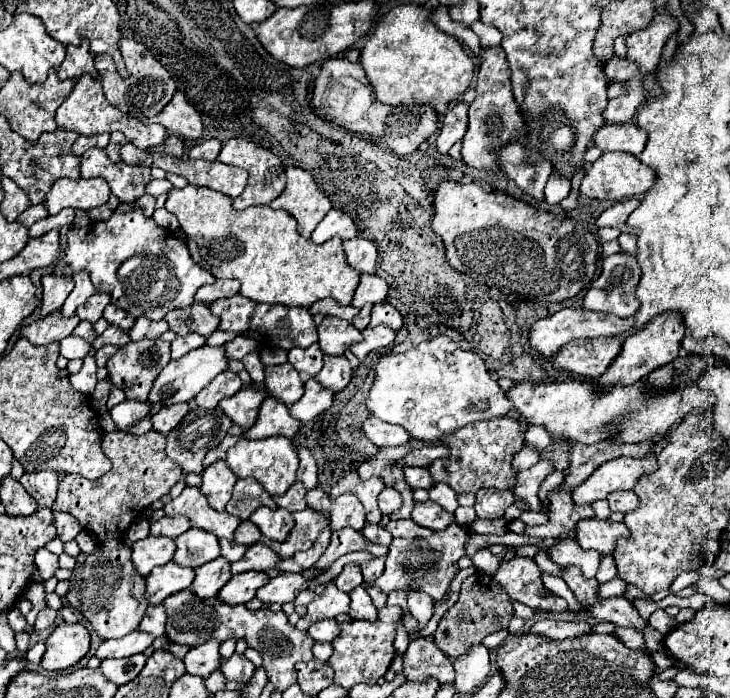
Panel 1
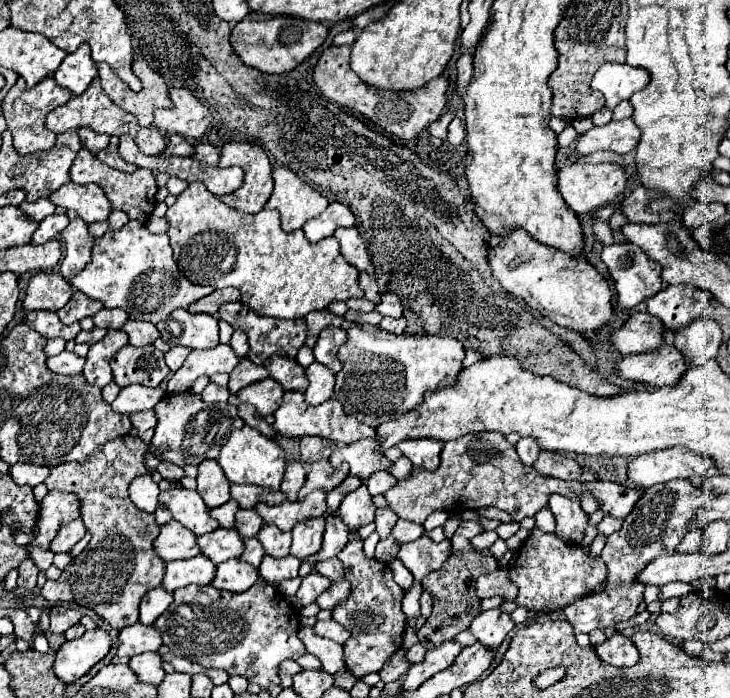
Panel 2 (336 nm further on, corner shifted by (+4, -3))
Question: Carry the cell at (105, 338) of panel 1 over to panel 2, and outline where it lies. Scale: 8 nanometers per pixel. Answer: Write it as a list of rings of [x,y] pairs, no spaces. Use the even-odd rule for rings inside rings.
[[[107,331],[105,339],[93,343],[89,347],[89,353],[85,357],[85,369],[83,369],[83,375],[85,379],[95,385],[95,387],[105,387],[113,373],[111,373],[111,367],[109,367],[109,361],[111,357],[123,347],[127,345],[127,337],[125,337],[125,331]]]

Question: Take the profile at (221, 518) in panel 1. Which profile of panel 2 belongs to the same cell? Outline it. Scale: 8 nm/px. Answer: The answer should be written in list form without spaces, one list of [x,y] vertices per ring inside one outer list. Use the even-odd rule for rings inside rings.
[[[231,499],[225,505],[211,509],[209,513],[211,513],[211,517],[215,517],[221,523],[221,527],[231,529],[231,527],[235,527],[235,513],[237,513],[237,509],[239,509],[239,505]]]

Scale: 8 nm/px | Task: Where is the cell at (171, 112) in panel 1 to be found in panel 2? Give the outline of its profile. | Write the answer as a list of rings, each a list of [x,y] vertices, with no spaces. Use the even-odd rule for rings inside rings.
[[[171,88],[173,109],[157,109],[152,126],[165,131],[167,136],[179,133],[197,141],[211,123],[211,111],[187,88]]]

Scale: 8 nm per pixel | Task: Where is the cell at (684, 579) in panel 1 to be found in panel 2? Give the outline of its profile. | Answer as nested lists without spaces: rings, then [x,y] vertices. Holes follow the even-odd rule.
[[[669,583],[669,585],[663,585],[659,587],[659,599],[665,601],[665,599],[671,599],[671,597],[683,597],[687,593],[691,593],[691,585],[689,583]]]

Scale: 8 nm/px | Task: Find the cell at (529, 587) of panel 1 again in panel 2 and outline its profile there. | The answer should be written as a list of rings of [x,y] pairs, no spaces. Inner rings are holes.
[[[497,569],[497,571],[489,573],[489,575],[481,575],[477,579],[477,597],[479,599],[495,597],[495,595],[505,597],[507,601],[515,601],[515,597],[517,597],[517,589],[509,581],[507,571],[503,571],[503,569]]]

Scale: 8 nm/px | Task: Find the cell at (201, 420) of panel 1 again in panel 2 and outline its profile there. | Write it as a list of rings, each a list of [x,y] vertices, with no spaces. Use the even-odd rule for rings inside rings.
[[[171,393],[165,395],[157,405],[155,405],[155,417],[157,417],[157,427],[155,435],[149,443],[149,451],[169,463],[175,463],[179,467],[185,465],[199,465],[205,459],[217,459],[221,447],[229,439],[233,429],[241,429],[245,423],[237,415],[237,407],[227,403],[227,405],[215,405],[209,407],[203,403],[201,395],[193,393]]]

